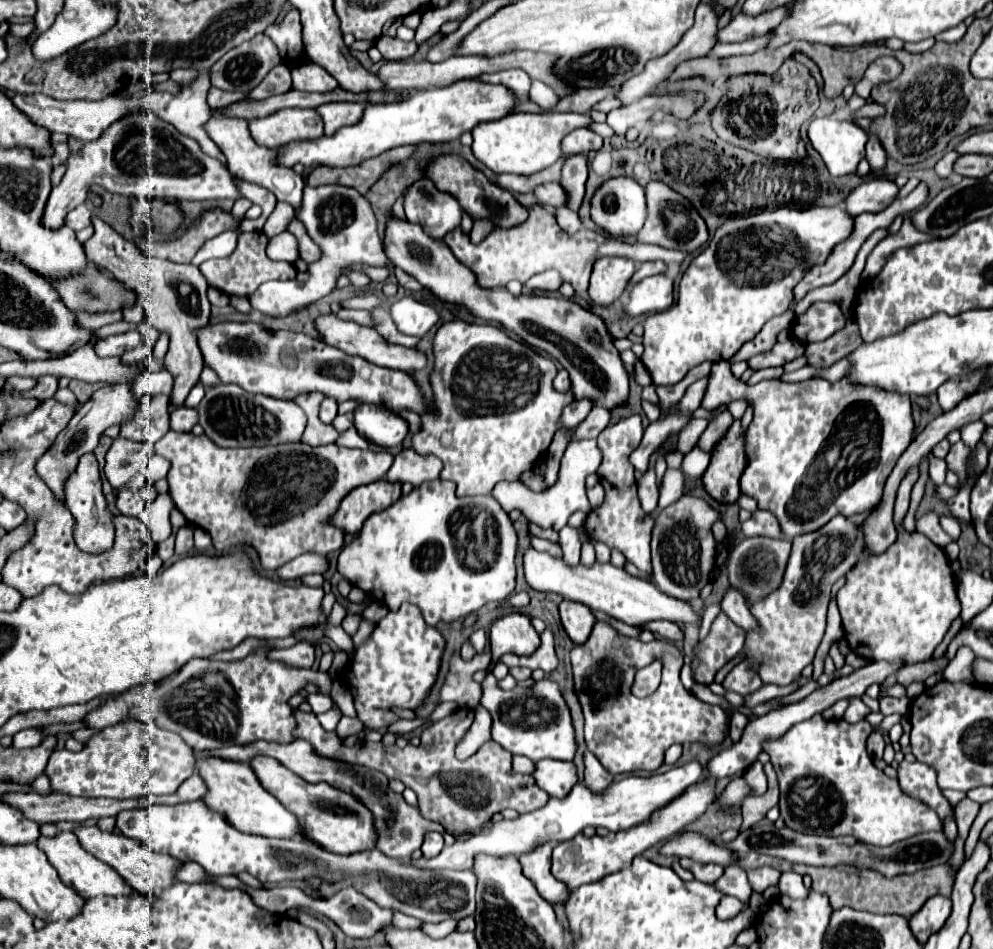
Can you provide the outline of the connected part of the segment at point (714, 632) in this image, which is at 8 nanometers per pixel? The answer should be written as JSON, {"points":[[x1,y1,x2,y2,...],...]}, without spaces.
{"points":[[720,612,712,622,710,634,696,644,694,652,700,658,700,666,694,672,694,680,712,684,716,672,742,650,744,638,746,632,736,626,724,612]]}

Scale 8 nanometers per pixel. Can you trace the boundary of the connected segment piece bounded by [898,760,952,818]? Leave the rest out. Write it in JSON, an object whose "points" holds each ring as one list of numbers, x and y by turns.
{"points":[[902,760,900,768,898,768,898,782,906,794,920,798,928,806,934,806,934,810,942,818,952,814,952,806,948,804,948,800,942,796,942,790,938,788,934,766,924,764,924,762,910,764,910,762]]}

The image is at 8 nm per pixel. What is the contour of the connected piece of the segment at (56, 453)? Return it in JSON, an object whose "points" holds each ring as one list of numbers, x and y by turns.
{"points":[[108,384,92,394,92,398,72,416,68,426,56,436,54,444,36,462,36,474,52,488,56,498,64,498,64,480,74,470,78,458,84,452,92,452,98,446,102,432,110,426,122,426,140,410,140,398,132,392,130,384]]}

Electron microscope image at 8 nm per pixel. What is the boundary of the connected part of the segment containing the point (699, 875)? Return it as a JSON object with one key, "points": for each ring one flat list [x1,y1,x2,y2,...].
{"points":[[680,858,680,864,686,870,690,870,696,876,696,880,708,882,708,884,716,882,724,874,724,868,718,866,718,864,700,864,700,862,694,862,694,860,688,860,688,858]]}

